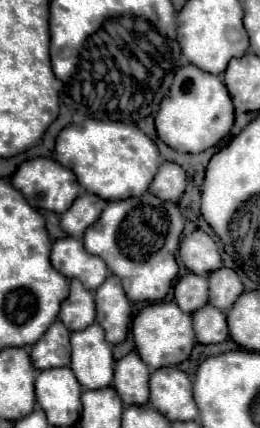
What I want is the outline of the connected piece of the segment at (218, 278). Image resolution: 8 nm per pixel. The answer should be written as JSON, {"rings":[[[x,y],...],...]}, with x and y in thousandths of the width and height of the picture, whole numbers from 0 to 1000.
{"rings":[[[842,626],[835,636],[804,640],[804,710],[850,729],[881,729],[927,682],[935,664],[888,626]]]}

